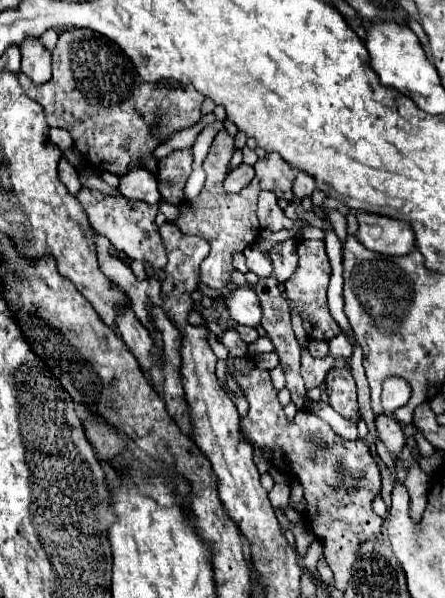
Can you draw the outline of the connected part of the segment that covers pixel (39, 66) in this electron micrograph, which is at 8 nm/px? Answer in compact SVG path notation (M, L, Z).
M24 39L22 49L22 73L32 79L32 83L42 85L50 81L50 51L38 39Z

